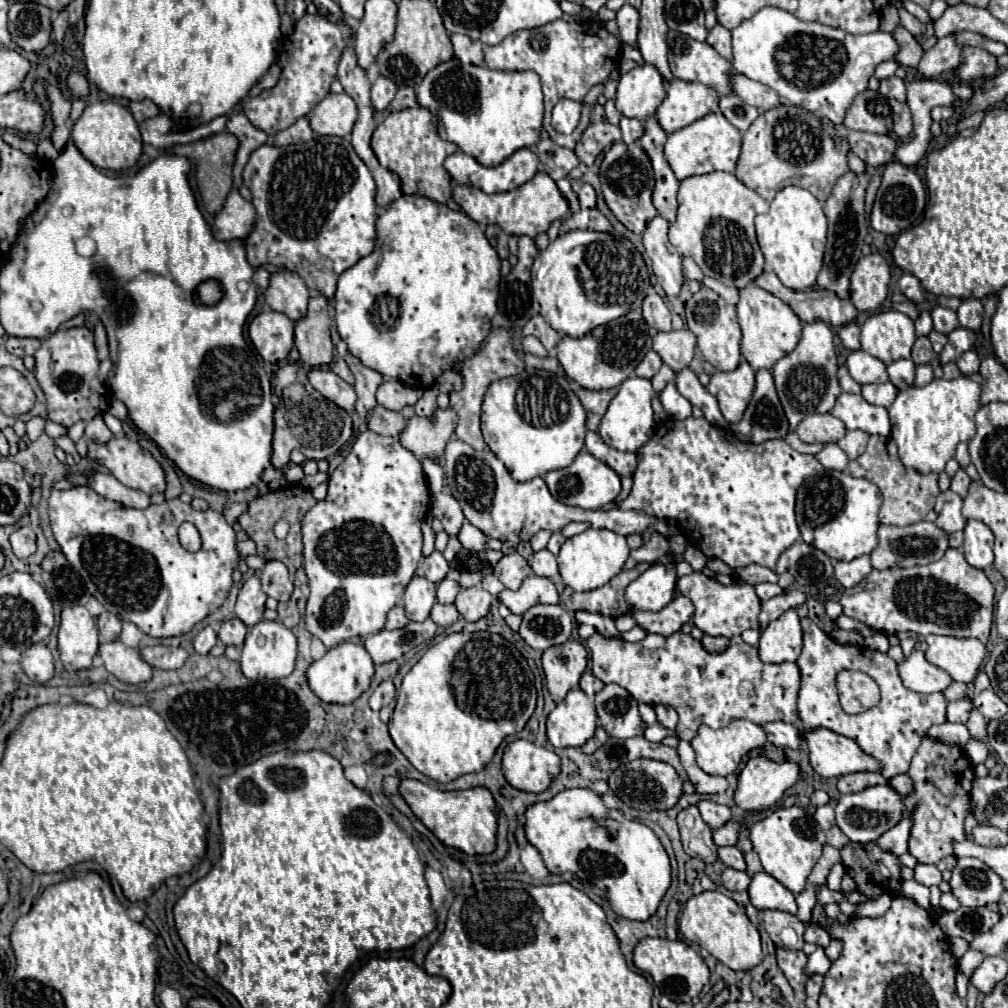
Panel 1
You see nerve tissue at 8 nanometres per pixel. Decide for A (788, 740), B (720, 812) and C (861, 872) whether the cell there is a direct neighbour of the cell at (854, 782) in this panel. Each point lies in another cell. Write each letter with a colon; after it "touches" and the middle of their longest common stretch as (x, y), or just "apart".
A: apart
B: apart
C: apart

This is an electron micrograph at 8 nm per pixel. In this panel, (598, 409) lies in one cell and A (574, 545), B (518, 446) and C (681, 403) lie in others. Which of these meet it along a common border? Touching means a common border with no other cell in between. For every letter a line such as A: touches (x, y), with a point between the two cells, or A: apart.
A: apart
B: touches (584, 410)
C: apart

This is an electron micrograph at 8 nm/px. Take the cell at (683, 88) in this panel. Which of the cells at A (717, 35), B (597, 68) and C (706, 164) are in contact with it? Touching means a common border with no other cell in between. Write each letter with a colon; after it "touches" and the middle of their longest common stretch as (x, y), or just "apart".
A: apart
B: apart
C: touches (694, 121)

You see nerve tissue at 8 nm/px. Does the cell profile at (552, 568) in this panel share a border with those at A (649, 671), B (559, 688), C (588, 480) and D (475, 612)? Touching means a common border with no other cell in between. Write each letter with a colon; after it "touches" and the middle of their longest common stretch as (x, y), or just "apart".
A: apart
B: apart
C: apart
D: apart

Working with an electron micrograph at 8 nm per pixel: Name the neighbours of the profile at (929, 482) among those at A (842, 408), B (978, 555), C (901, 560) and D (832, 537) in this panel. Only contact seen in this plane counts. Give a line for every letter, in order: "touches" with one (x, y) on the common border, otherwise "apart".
A: touches (880, 435)
B: apart
C: touches (902, 525)
D: touches (874, 484)

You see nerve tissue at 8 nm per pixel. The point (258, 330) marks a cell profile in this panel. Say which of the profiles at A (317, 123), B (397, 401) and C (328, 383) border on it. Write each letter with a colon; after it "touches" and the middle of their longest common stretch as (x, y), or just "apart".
A: apart
B: apart
C: apart

